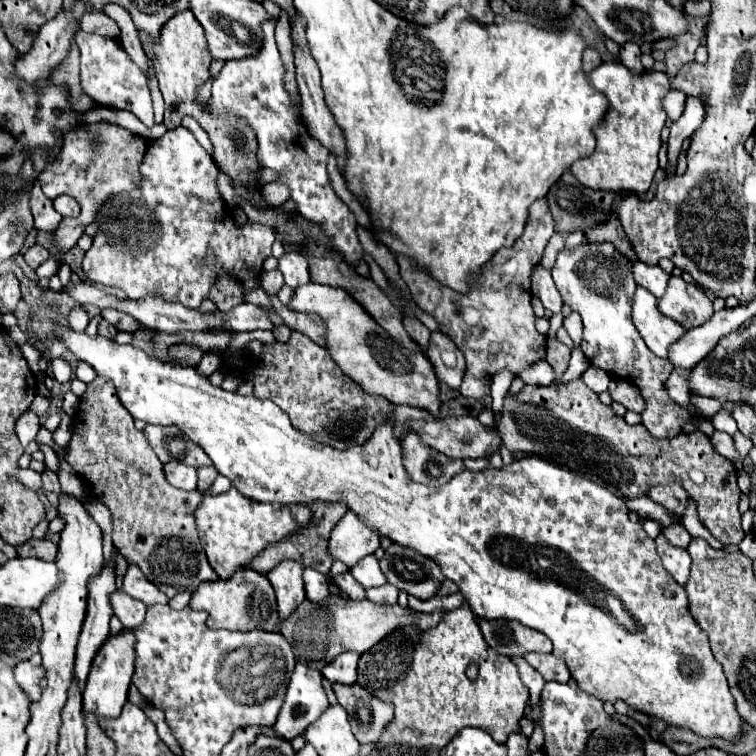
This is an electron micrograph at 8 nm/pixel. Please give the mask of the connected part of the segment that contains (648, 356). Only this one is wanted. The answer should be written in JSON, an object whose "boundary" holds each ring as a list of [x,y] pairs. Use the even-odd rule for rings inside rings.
{"boundary":[[[608,242],[588,244],[586,250],[562,250],[552,268],[552,278],[558,292],[562,294],[564,304],[568,304],[574,312],[582,316],[584,338],[580,348],[588,362],[608,372],[614,380],[624,380],[640,388],[642,398],[646,400],[646,408],[642,410],[642,424],[654,438],[678,436],[682,432],[682,426],[692,418],[692,414],[676,404],[668,396],[668,392],[664,392],[666,380],[674,366],[668,360],[654,356],[634,328],[630,316],[630,300],[636,290],[632,262],[620,252],[614,252],[610,256]],[[608,264],[612,264],[610,272],[606,272]]]}

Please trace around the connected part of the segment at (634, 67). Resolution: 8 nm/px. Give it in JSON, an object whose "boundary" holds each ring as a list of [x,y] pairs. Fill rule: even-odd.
{"boundary":[[[624,44],[620,48],[620,60],[626,64],[626,68],[630,68],[636,74],[642,74],[644,68],[640,64],[640,46],[638,44]]]}

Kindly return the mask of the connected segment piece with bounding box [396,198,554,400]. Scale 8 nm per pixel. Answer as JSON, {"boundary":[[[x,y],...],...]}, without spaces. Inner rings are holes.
{"boundary":[[[536,200],[530,206],[530,218],[526,224],[524,234],[518,238],[518,242],[512,248],[502,248],[482,270],[480,284],[476,284],[468,294],[458,294],[436,280],[430,280],[430,276],[422,270],[416,270],[414,260],[406,256],[398,256],[400,276],[408,284],[414,302],[418,308],[426,314],[430,314],[440,330],[450,336],[456,346],[466,356],[466,376],[460,386],[460,394],[468,398],[486,398],[490,396],[490,384],[494,374],[508,370],[514,378],[522,374],[528,366],[534,362],[540,362],[546,358],[546,338],[538,334],[534,328],[534,312],[530,306],[530,274],[532,268],[540,262],[544,246],[548,244],[550,236],[554,234],[554,220],[550,214],[550,208],[546,200]],[[516,260],[518,268],[514,274],[508,274],[504,270],[504,264]]]}

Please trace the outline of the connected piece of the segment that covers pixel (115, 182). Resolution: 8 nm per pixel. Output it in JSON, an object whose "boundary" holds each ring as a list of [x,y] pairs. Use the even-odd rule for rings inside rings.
{"boundary":[[[100,122],[100,124],[92,124],[90,128],[86,128],[82,132],[72,130],[66,134],[60,160],[54,166],[52,164],[46,166],[42,170],[42,174],[38,176],[42,192],[48,198],[56,198],[60,194],[70,194],[82,206],[80,216],[76,216],[72,222],[60,222],[60,226],[54,232],[52,244],[58,250],[58,252],[54,252],[58,264],[64,262],[64,252],[68,252],[78,242],[78,238],[84,234],[82,226],[92,224],[96,220],[98,210],[104,204],[104,200],[108,200],[112,194],[138,188],[138,182],[142,180],[142,176],[138,172],[138,164],[144,158],[144,150],[146,150],[146,144],[142,138],[134,136],[130,130],[120,128],[116,124]],[[96,136],[100,140],[100,148],[94,148],[94,144],[90,142],[90,138],[96,140]]]}

